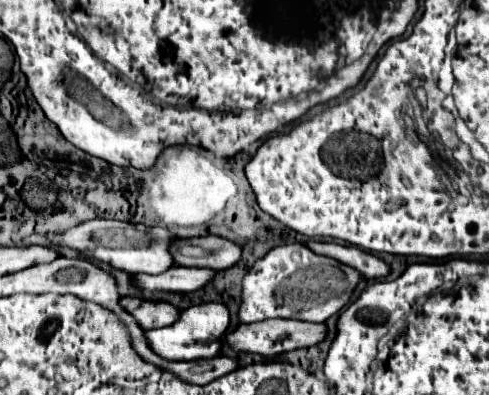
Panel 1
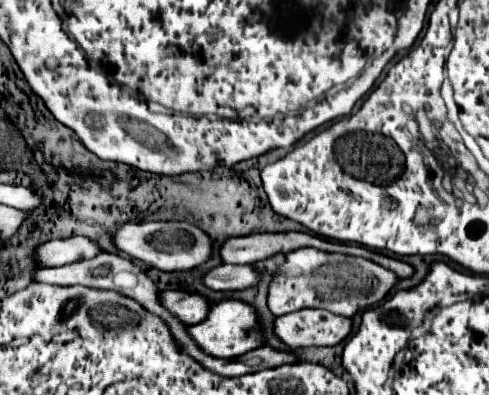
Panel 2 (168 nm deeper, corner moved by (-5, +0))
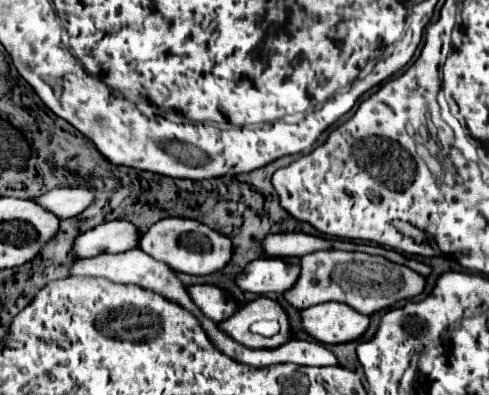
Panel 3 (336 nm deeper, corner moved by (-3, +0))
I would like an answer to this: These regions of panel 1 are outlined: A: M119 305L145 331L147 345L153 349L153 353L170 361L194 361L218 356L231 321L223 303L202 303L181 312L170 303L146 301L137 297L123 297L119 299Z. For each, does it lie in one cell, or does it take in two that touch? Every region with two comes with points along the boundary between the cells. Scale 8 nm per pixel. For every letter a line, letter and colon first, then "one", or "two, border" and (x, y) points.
A: two, border (179, 312), (170, 324), (150, 328), (145, 331)

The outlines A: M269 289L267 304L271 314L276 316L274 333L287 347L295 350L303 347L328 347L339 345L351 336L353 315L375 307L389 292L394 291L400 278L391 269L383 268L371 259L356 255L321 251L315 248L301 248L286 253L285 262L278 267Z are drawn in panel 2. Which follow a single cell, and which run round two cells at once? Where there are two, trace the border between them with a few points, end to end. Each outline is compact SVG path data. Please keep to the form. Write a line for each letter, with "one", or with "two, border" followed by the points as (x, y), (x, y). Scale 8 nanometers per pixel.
A: two, border (276, 317), (305, 307), (316, 307), (325, 308), (350, 318)

